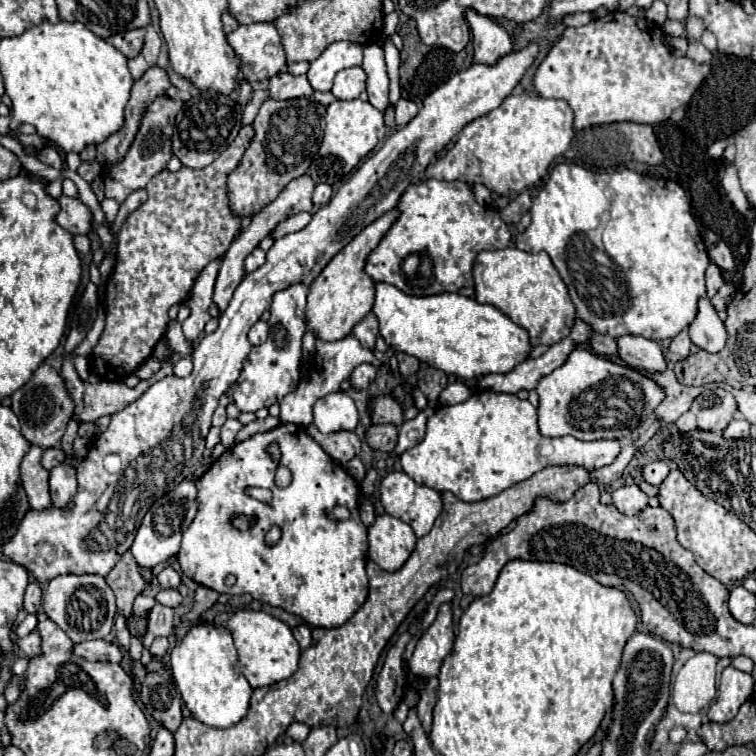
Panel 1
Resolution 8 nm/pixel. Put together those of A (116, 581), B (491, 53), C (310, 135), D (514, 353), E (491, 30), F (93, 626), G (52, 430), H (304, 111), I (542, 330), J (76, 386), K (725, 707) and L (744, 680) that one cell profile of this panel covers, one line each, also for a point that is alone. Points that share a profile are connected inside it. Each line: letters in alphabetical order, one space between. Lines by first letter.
A
B E
C H
D
F
G
I
J
K L

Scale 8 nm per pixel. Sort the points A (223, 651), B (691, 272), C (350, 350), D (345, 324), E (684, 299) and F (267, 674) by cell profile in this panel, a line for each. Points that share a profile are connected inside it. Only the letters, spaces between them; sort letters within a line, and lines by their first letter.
A
B E
C
D
F

